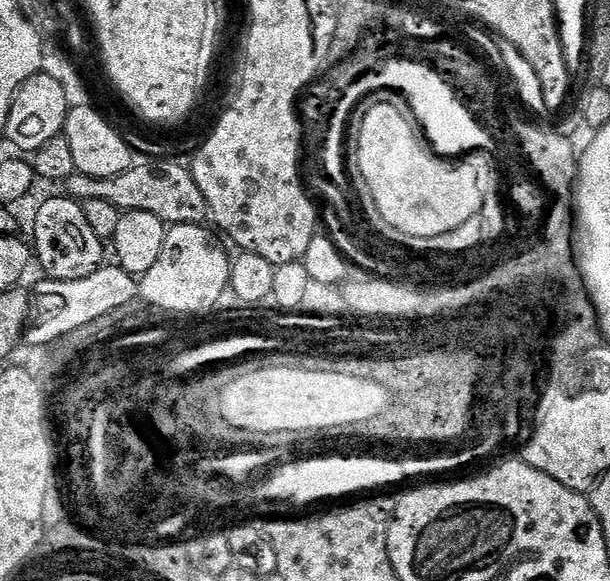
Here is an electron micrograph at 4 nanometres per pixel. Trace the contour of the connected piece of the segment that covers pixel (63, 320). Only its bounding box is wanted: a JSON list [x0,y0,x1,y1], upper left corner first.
[26,263,140,346]

